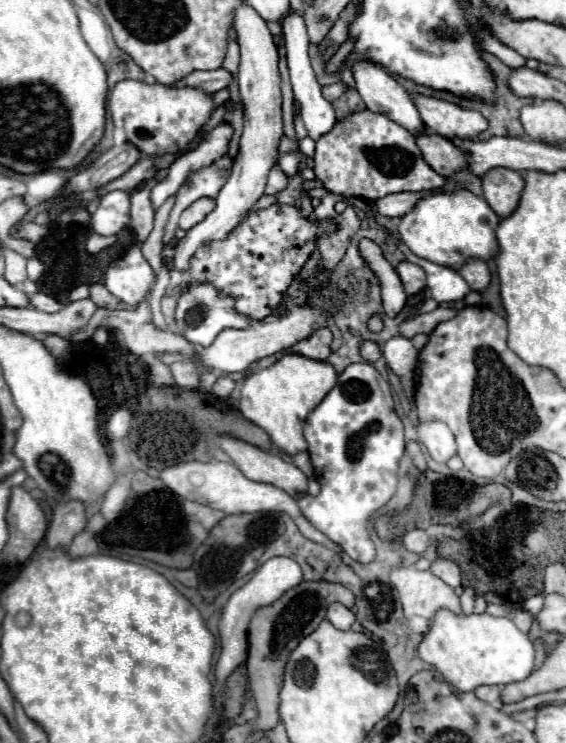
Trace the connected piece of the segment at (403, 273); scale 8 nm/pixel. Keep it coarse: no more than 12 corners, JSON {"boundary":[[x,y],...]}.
{"boundary":[[399,262],[397,274],[407,294],[417,294],[427,284],[425,270]]}

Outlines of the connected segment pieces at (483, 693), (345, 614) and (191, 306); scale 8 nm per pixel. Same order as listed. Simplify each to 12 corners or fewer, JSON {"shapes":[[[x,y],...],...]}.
{"shapes":[[[479,686],[475,696],[483,702],[497,704],[499,686]],[[341,604],[327,610],[327,620],[339,628],[349,630],[355,614]],[[209,284],[189,286],[175,332],[209,346],[221,330],[245,328],[233,298]]]}

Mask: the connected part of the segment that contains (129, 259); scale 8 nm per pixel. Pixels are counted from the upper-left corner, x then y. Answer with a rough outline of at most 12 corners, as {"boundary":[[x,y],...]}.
{"boundary":[[131,246],[105,272],[107,290],[141,304],[155,272],[141,246]]}

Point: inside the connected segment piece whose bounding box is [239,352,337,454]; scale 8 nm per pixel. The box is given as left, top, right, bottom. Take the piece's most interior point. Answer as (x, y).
(277, 398)

